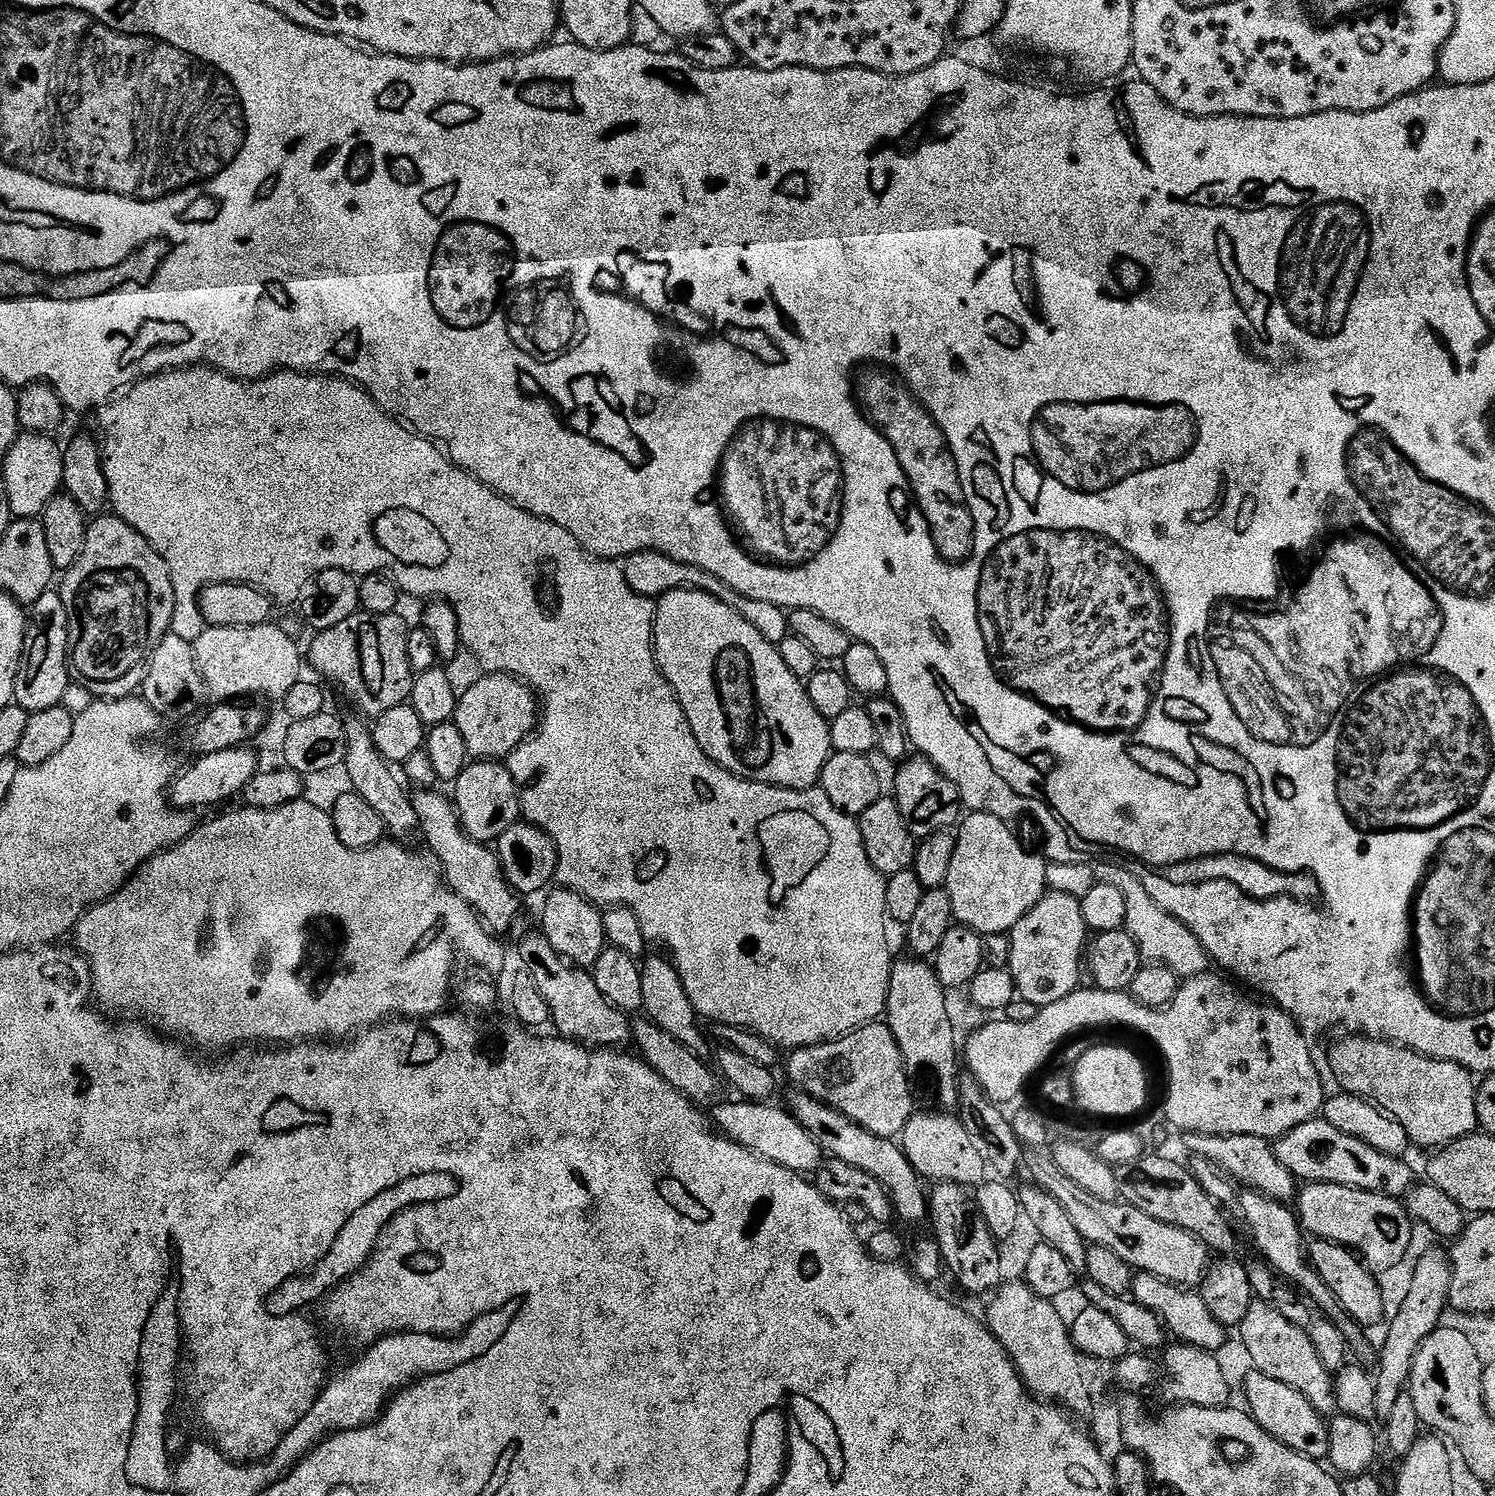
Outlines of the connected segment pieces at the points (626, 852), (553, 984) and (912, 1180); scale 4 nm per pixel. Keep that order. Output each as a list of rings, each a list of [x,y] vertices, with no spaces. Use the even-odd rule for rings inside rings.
[[[281,370],[272,373],[271,376],[265,376],[263,380],[245,382],[235,378],[229,379],[227,381],[229,400],[223,400],[222,397],[215,396],[211,392],[212,380],[208,376],[201,378],[200,388],[180,388],[179,382],[172,380],[172,376],[173,373],[171,371],[162,372],[159,376],[151,376],[148,380],[142,380],[138,384],[132,385],[123,394],[117,395],[99,413],[99,415],[101,414],[100,432],[104,435],[104,440],[102,439],[104,473],[108,483],[108,498],[111,507],[121,520],[125,520],[131,528],[138,530],[138,534],[142,534],[142,538],[146,538],[146,542],[150,542],[150,546],[166,562],[168,573],[172,579],[176,605],[174,606],[174,618],[170,629],[171,635],[194,642],[204,633],[206,625],[200,613],[200,593],[210,584],[251,584],[253,588],[260,588],[263,592],[268,593],[277,605],[292,603],[292,605],[295,605],[301,599],[304,587],[310,583],[313,577],[331,568],[341,568],[343,572],[350,572],[357,578],[371,576],[381,570],[386,570],[387,575],[396,581],[396,587],[400,589],[405,597],[424,596],[423,598],[439,598],[448,601],[453,610],[456,611],[463,647],[467,651],[469,648],[476,655],[477,662],[484,667],[483,671],[488,674],[511,674],[523,680],[538,697],[542,715],[539,717],[536,731],[530,733],[506,758],[506,766],[514,778],[517,790],[520,792],[520,810],[523,819],[527,823],[538,826],[554,842],[556,853],[558,854],[558,862],[560,863],[558,872],[561,877],[584,876],[582,894],[586,899],[597,906],[623,906],[628,908],[638,918],[644,935],[649,941],[661,940],[672,951],[670,960],[674,965],[674,971],[682,978],[682,986],[694,1006],[697,1017],[704,1019],[705,1016],[708,1022],[729,1024],[730,1026],[745,1028],[751,1032],[758,1032],[762,1038],[766,1038],[771,1044],[775,1044],[777,1049],[784,1050],[784,1048],[788,1048],[787,1050],[795,1050],[837,1040],[846,1034],[850,1034],[856,1028],[861,1028],[863,1024],[879,1021],[885,1015],[888,1007],[888,987],[890,986],[892,965],[894,963],[894,955],[892,956],[891,950],[888,949],[888,928],[884,925],[884,920],[886,921],[886,886],[888,881],[873,866],[866,854],[866,846],[862,842],[862,830],[857,817],[848,816],[842,810],[838,810],[838,806],[834,806],[834,802],[830,802],[830,798],[822,790],[817,790],[816,788],[807,788],[806,790],[778,788],[774,784],[760,784],[756,780],[744,780],[740,776],[733,774],[733,772],[726,771],[725,768],[720,764],[716,764],[704,753],[702,746],[698,746],[698,738],[694,738],[694,734],[690,730],[690,722],[686,722],[686,714],[682,710],[682,706],[678,702],[670,682],[666,682],[666,678],[660,672],[660,667],[656,665],[656,653],[654,651],[656,600],[651,596],[643,596],[634,590],[630,590],[630,582],[626,582],[623,567],[619,563],[602,560],[598,556],[590,555],[576,541],[574,534],[570,534],[570,530],[562,530],[562,526],[558,526],[541,516],[530,514],[526,510],[519,508],[517,504],[510,503],[505,496],[500,496],[493,488],[488,488],[478,478],[474,478],[470,473],[459,468],[457,464],[452,463],[433,441],[417,434],[411,427],[401,423],[397,417],[385,412],[359,384],[354,384],[350,380],[333,378],[328,374],[301,374],[299,372]]]
[[[542,934],[528,936],[520,944],[519,963],[530,970],[530,978],[534,978],[534,986],[546,998],[546,1006],[550,1006],[551,1023],[561,1037],[585,1046],[624,1046],[632,1040],[633,1025],[625,1013],[612,1007],[612,1003],[598,990],[591,971],[577,970],[569,965],[564,957],[559,956],[550,946],[550,942]]]
[[[792,1090],[786,1102],[786,1108],[820,1144],[820,1147],[831,1159],[841,1160],[850,1166],[858,1166],[858,1170],[866,1170],[888,1191],[892,1198],[894,1216],[904,1224],[920,1224],[929,1219],[930,1196],[926,1191],[922,1178],[914,1170],[914,1166],[906,1158],[903,1148],[895,1139],[887,1140],[878,1134],[870,1134],[854,1118],[846,1118],[844,1112],[830,1107],[826,1102],[814,1098],[806,1092]],[[921,1184],[921,1185],[920,1185]]]

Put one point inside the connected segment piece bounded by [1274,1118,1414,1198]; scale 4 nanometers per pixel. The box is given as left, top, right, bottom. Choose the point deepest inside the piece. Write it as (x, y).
(1314, 1152)

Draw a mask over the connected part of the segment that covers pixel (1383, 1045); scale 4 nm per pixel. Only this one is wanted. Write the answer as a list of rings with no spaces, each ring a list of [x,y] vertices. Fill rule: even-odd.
[[[1348,1034],[1345,1040],[1340,1040],[1328,1052],[1328,1064],[1332,1067],[1332,1076],[1340,1083],[1339,1087],[1343,1091],[1361,1096],[1367,1100],[1371,1100],[1373,1104],[1379,1106],[1383,1112],[1389,1112],[1392,1117],[1398,1122],[1402,1122],[1402,1126],[1406,1129],[1409,1141],[1413,1145],[1416,1144],[1420,1148],[1428,1148],[1427,1150],[1439,1150],[1445,1144],[1453,1144],[1456,1140],[1461,1140],[1463,1136],[1471,1136],[1478,1128],[1478,1114],[1476,1113],[1476,1086],[1477,1081],[1474,1079],[1473,1073],[1462,1067],[1460,1064],[1455,1064],[1453,1060],[1434,1060],[1430,1056],[1424,1056],[1421,1052],[1416,1052],[1413,1048],[1405,1048],[1403,1044],[1389,1042],[1383,1038],[1373,1038],[1368,1034]]]

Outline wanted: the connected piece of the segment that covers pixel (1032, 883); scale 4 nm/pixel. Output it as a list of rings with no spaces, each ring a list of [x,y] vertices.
[[[972,812],[963,817],[959,828],[960,832],[958,831],[954,846],[954,858],[950,858],[950,874],[946,885],[955,923],[972,928],[983,937],[999,932],[1011,933],[1012,927],[1045,896],[1049,887],[1047,886],[1049,865],[1043,855],[1040,857],[1027,852],[1020,845],[1019,838],[1008,829],[1011,828],[1009,821],[999,820],[994,814]]]

